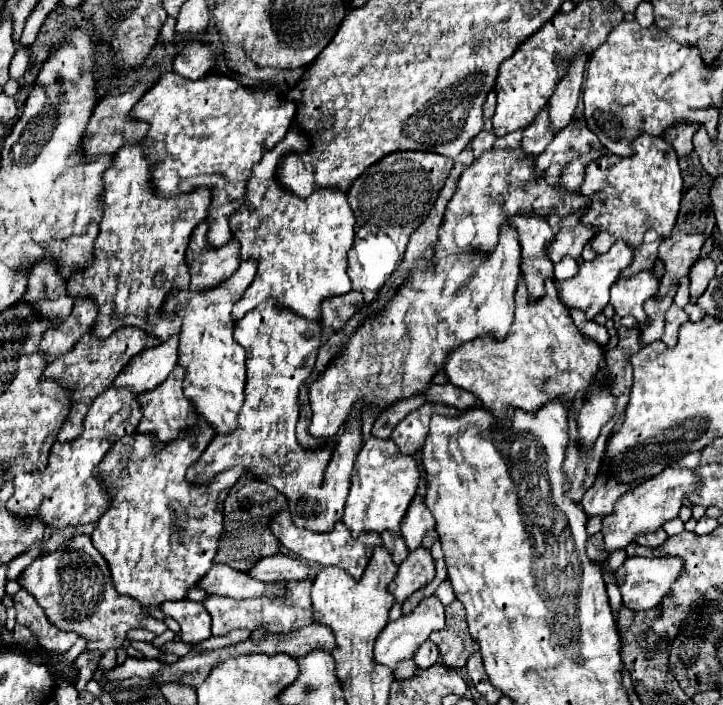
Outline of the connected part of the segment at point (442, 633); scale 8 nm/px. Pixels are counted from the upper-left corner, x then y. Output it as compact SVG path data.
M458 600L446 606L446 628L430 634L430 640L438 646L440 658L448 668L464 668L468 656L478 650L476 640L468 634L464 606Z

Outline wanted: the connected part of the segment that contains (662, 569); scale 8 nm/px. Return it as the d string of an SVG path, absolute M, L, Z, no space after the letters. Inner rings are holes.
M654 556L654 558L628 558L618 570L616 570L616 582L622 592L622 600L632 610L646 610L654 608L664 600L668 594L668 588L676 582L676 576L680 576L680 568L684 568L684 560L678 556Z

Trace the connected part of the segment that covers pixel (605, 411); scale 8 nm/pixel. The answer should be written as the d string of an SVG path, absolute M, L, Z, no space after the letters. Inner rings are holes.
M596 388L590 392L586 406L576 416L578 430L580 430L578 434L580 444L584 444L586 448L594 444L594 440L600 434L600 428L612 418L614 406L616 406L616 400L606 388Z

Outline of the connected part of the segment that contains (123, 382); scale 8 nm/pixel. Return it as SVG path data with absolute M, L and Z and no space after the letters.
M172 334L156 348L140 352L114 380L114 386L130 386L134 394L156 388L178 362L178 334Z

